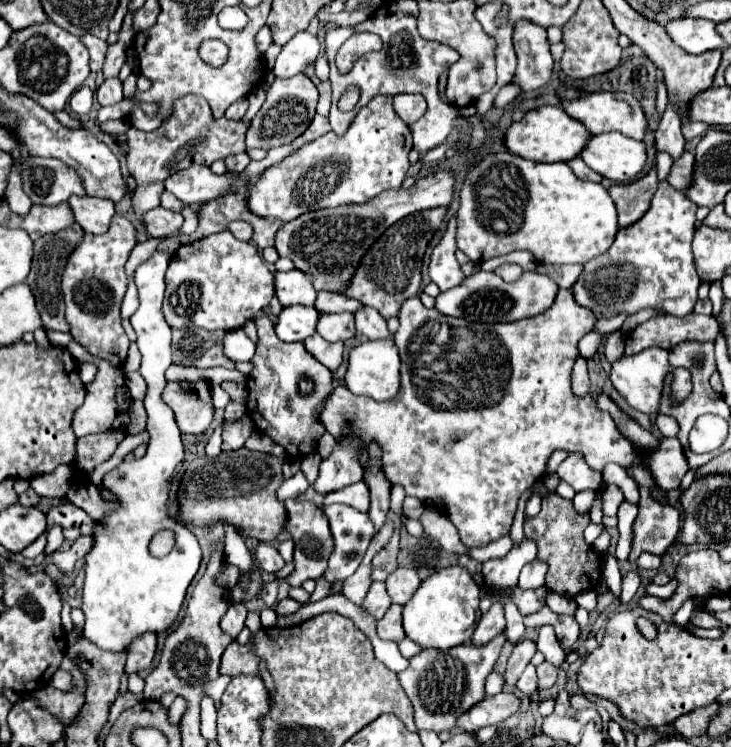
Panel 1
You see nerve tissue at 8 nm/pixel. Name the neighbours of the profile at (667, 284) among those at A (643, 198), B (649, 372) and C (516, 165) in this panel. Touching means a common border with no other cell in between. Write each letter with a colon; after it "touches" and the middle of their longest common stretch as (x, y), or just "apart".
A: touches (647, 209)
B: apart
C: touches (606, 250)

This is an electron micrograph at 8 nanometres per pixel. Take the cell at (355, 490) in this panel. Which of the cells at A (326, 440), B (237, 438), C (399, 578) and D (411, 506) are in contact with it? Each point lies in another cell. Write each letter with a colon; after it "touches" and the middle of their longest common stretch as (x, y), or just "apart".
A: apart
B: apart
C: apart
D: apart

